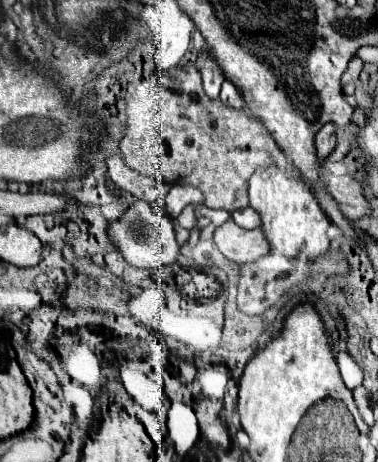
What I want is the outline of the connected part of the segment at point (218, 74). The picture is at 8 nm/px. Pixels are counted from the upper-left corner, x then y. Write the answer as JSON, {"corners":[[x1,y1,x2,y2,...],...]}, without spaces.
{"corners":[[204,47,202,49,202,59,204,59,204,65,200,69,202,73,202,83,204,83,204,91,208,93,208,97,216,99,220,95,220,87,222,87,222,81,226,79,224,77,224,71,216,65,216,59,212,57,210,49]]}

